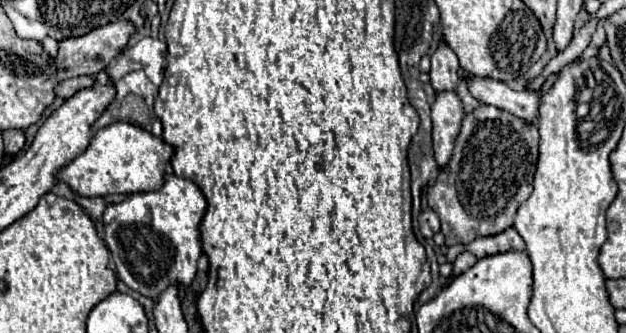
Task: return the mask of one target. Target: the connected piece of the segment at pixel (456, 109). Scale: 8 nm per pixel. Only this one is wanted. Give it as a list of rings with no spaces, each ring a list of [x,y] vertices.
[[[455,90],[439,92],[431,106],[433,120],[433,150],[437,164],[443,168],[453,152],[453,140],[457,138],[463,118],[463,104]]]

